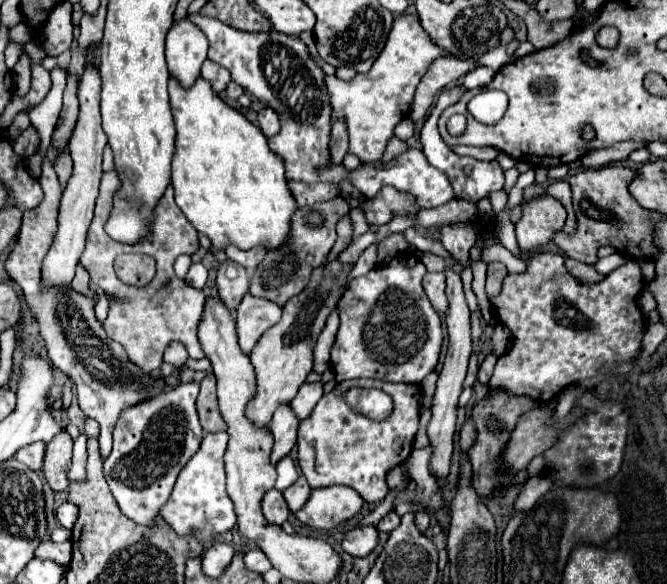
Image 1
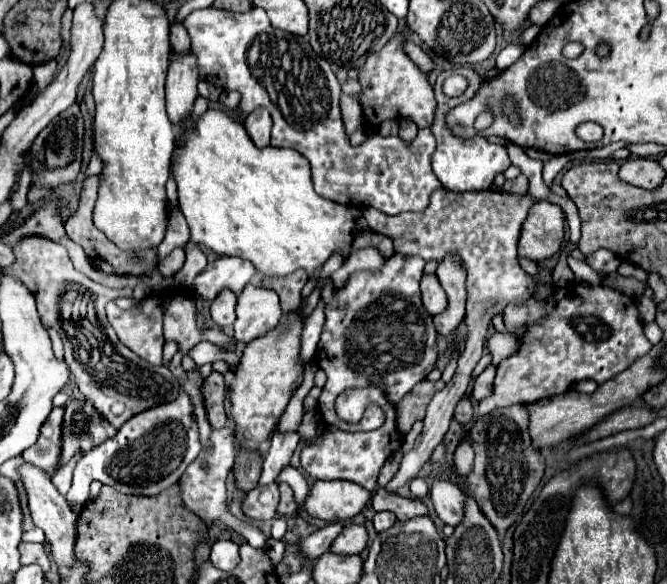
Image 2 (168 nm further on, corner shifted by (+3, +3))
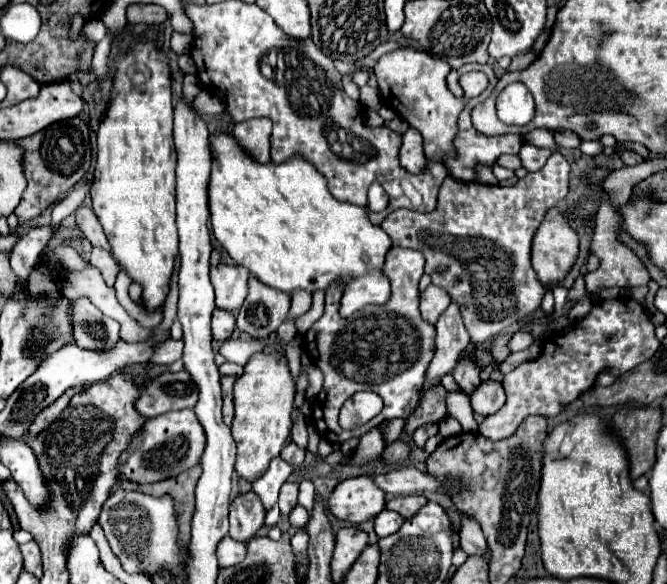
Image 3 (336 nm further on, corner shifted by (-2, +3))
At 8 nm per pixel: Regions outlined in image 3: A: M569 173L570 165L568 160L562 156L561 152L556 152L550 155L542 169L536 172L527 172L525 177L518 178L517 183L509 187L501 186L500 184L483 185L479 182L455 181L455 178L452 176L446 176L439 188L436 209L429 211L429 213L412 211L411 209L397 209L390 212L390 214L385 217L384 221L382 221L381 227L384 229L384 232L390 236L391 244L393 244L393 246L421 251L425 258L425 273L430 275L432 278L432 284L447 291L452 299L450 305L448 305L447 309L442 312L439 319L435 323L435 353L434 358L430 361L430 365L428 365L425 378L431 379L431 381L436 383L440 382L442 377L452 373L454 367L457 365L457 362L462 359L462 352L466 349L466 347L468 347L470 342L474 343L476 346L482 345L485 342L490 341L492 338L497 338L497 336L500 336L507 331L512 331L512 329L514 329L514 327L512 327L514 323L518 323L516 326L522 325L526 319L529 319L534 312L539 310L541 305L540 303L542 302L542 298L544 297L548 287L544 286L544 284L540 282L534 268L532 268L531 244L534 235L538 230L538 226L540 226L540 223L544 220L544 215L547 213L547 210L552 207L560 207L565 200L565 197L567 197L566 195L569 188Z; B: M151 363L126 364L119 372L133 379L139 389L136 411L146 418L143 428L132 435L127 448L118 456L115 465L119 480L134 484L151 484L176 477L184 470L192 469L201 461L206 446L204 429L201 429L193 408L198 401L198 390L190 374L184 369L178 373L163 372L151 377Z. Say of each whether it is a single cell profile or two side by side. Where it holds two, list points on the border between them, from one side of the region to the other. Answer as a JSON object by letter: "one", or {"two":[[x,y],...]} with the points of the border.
{"A":{"two":[[452,300],[459,308],[460,316],[471,341]]},"B":{"two":[[192,409],[168,410],[146,419]]}}

